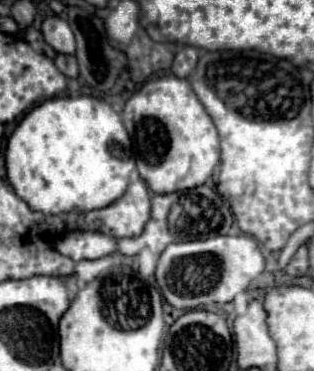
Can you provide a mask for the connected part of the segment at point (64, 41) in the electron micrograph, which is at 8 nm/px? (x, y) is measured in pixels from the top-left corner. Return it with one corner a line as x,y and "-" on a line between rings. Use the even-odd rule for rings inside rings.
48,16
42,20
42,36
48,46
62,54
74,54
74,34
68,22
60,16

